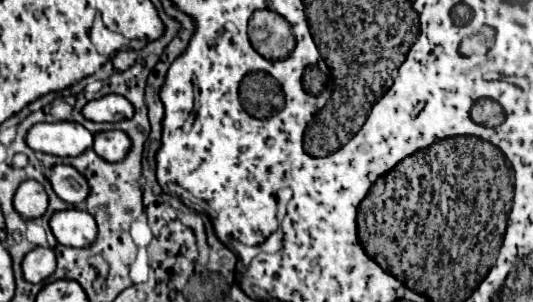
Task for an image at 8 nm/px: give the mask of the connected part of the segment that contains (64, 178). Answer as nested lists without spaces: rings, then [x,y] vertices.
[[[72,165],[52,167],[52,175],[48,179],[58,197],[64,199],[66,203],[80,205],[88,197],[88,181]]]

